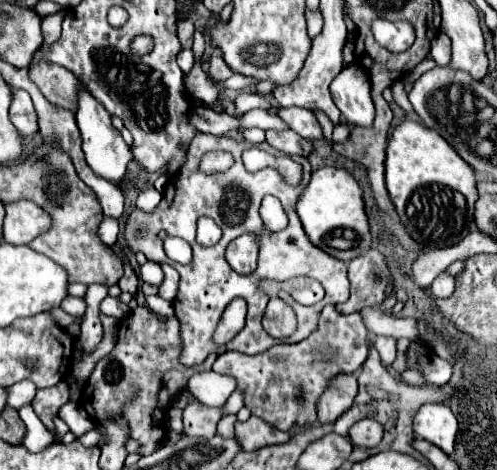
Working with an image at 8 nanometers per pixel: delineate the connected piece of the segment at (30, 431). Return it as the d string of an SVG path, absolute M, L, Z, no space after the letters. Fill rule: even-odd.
M31 404L19 409L19 417L27 425L27 433L25 433L23 445L29 451L39 451L39 449L45 449L45 447L49 447L53 443L53 435L39 421L39 417L37 417Z

